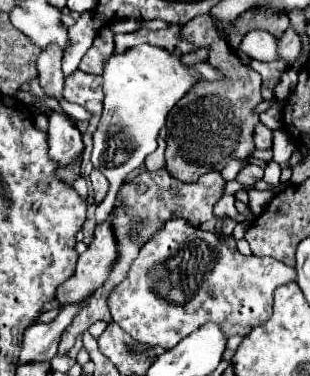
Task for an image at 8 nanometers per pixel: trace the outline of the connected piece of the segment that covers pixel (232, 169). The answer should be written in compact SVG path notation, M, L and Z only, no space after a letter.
M232 160L232 162L228 162L226 168L222 170L224 180L226 180L226 182L228 182L228 180L234 180L234 178L238 176L238 172L240 172L244 166L246 166L246 160L240 160L240 162L238 162L238 160Z

